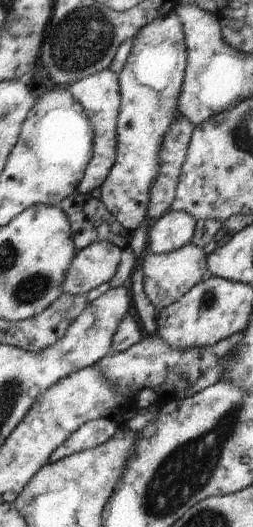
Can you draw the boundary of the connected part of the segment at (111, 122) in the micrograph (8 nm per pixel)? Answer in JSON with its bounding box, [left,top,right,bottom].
[67,69,121,194]

